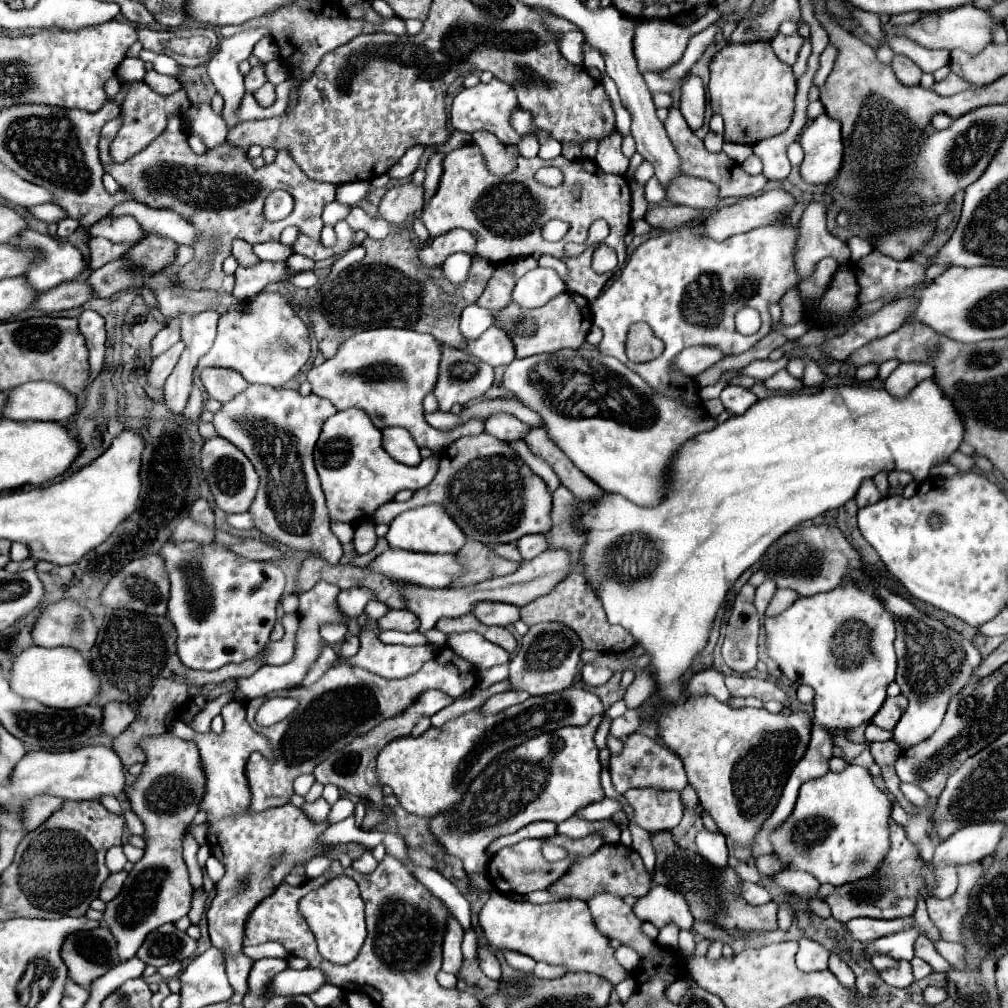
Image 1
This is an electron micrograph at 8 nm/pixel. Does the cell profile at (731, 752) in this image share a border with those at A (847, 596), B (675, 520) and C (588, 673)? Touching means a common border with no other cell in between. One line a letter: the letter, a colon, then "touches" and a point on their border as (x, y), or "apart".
A: touches (784, 785)
B: touches (671, 702)
C: apart

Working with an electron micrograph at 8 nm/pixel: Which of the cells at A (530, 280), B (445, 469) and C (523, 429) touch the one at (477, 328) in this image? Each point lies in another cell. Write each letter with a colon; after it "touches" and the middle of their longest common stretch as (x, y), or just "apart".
A: apart
B: apart
C: apart

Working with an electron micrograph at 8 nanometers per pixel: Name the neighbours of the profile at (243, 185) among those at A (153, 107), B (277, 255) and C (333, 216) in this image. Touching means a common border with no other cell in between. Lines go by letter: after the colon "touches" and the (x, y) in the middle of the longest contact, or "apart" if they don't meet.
A: touches (142, 148)
B: touches (265, 241)
C: touches (323, 207)

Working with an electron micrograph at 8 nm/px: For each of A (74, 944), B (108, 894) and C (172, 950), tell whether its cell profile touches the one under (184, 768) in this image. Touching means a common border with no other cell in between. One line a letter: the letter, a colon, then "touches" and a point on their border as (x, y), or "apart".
A: touches (113, 938)
B: touches (120, 890)
C: touches (152, 931)

